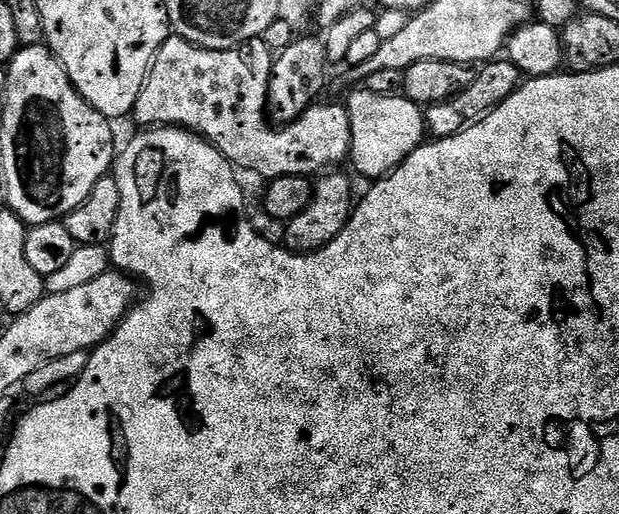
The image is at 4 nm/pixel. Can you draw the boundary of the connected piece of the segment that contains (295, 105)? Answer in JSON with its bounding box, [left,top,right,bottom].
[267,36,329,126]

